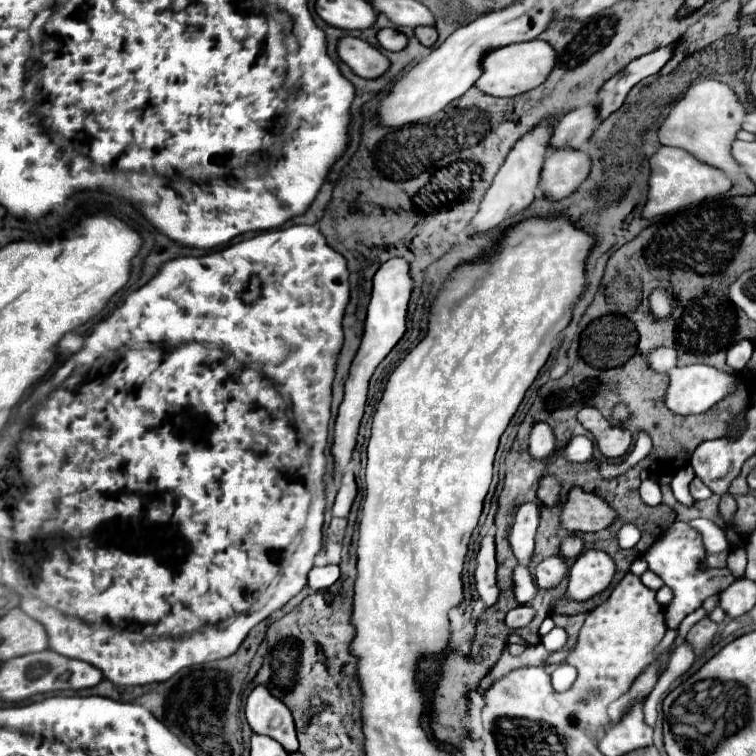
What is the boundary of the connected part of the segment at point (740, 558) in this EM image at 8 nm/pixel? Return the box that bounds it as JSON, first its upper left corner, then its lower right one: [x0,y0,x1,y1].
[727,547,745,575]

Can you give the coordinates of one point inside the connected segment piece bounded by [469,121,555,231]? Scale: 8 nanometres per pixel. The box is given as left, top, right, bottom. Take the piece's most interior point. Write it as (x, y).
(513, 188)

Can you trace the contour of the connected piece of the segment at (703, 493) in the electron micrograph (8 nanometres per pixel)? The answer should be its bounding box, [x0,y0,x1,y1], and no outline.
[689,477,713,499]

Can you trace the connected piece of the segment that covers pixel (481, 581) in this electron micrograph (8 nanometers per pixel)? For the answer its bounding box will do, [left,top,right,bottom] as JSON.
[475,535,499,607]

